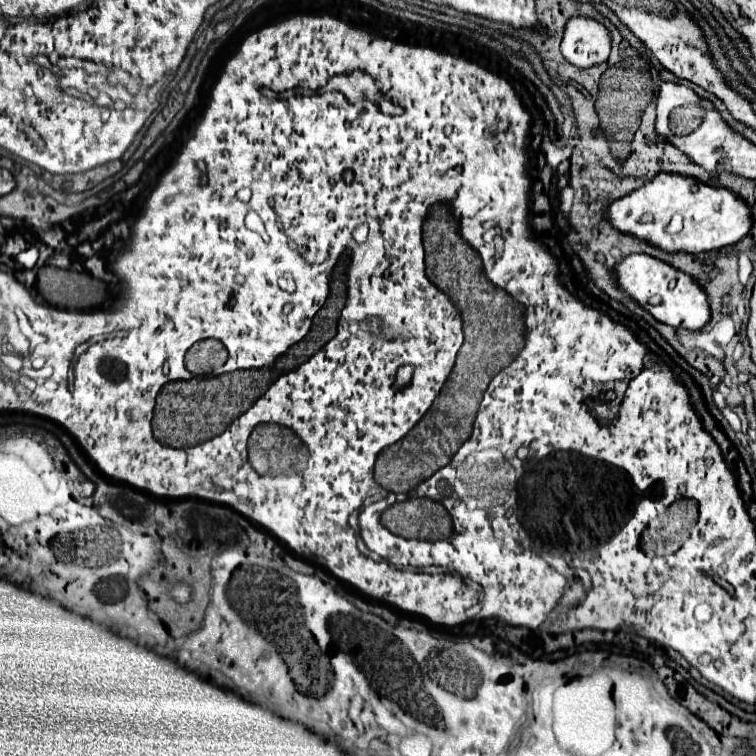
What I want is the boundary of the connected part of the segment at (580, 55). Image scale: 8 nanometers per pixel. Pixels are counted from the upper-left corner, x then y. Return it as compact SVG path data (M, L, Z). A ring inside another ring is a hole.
M576 15L569 19L564 31L564 44L560 45L564 57L580 70L604 63L610 55L610 33L594 19Z

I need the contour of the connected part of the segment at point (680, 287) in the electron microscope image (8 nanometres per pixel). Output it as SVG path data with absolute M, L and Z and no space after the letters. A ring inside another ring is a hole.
M628 255L618 265L614 265L614 275L618 289L624 291L630 299L634 299L656 321L664 325L698 331L706 325L706 321L710 321L708 297L704 295L700 285L696 285L692 277L684 277L684 273L678 273L678 269L664 265L664 261L658 261L648 255ZM652 297L658 297L660 301L656 305L650 305L648 299Z

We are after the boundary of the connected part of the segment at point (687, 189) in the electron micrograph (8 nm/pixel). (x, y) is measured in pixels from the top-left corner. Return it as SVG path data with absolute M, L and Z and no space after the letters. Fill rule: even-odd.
M660 173L656 181L650 181L626 197L612 201L604 211L604 219L612 225L612 229L632 235L666 253L690 255L734 245L744 237L744 233L748 233L748 225L752 225L752 221L748 221L748 207L744 201L736 201L728 189L696 185L696 181L688 181L688 177L674 177L670 173ZM674 213L682 215L684 227L680 233L670 235L666 227Z

